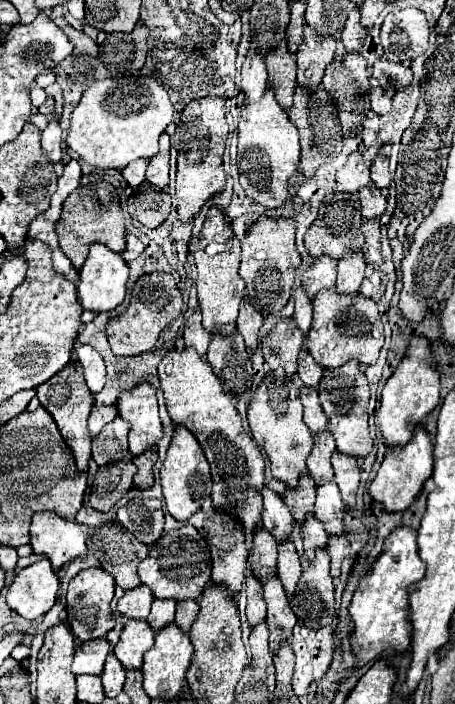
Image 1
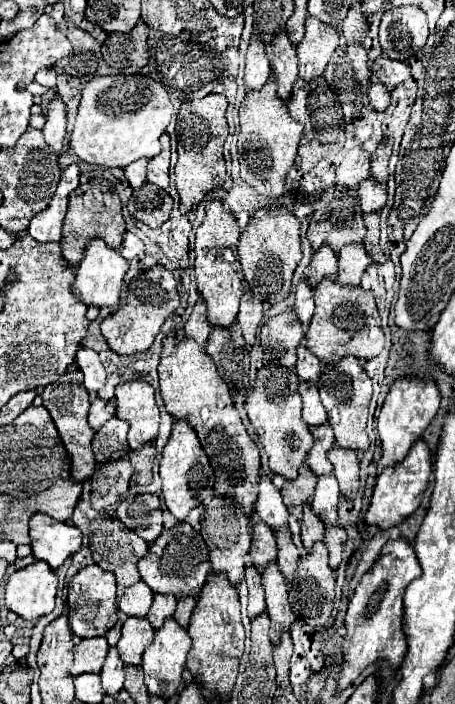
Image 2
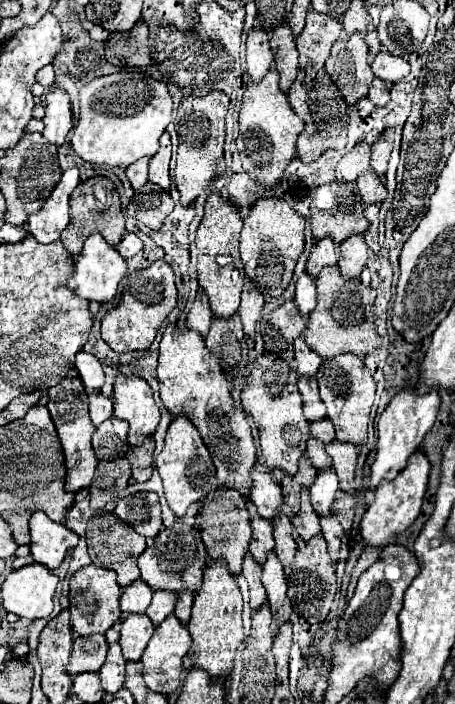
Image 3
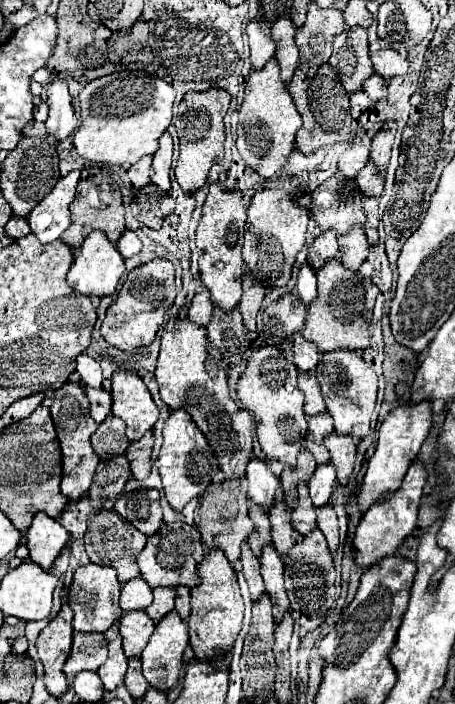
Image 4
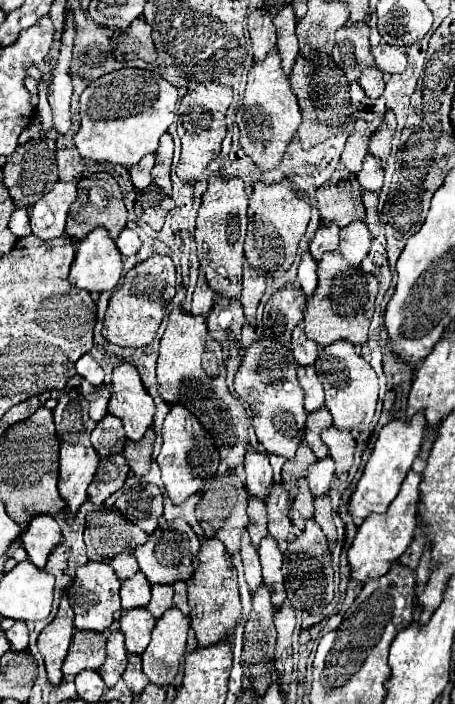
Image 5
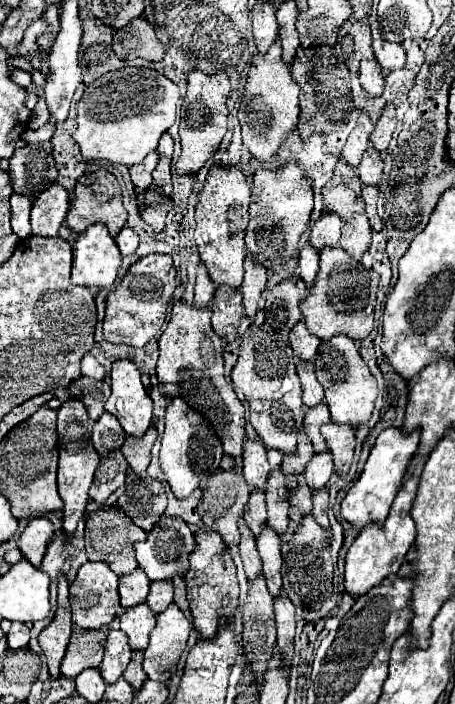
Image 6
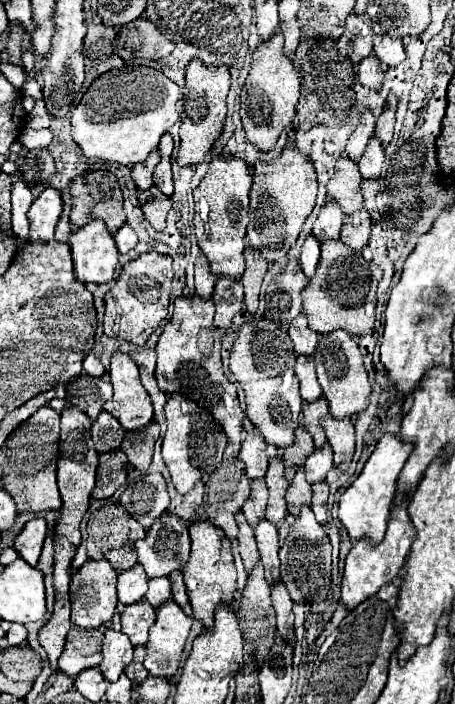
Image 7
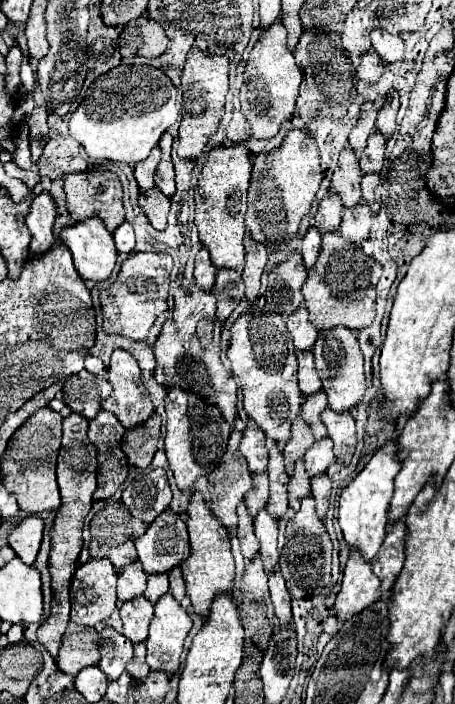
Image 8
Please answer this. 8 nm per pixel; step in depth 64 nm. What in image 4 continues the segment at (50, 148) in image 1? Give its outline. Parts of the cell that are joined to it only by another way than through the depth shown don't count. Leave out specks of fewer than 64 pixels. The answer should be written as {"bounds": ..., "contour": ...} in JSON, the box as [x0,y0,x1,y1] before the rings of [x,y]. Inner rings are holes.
{"bounds":[46,76,76,138],"contour":[[[54,76],[54,80],[48,84],[48,106],[50,106],[50,118],[46,120],[48,134],[54,134],[56,138],[66,138],[76,128],[76,116],[70,102],[70,92],[66,80],[60,76]]]}

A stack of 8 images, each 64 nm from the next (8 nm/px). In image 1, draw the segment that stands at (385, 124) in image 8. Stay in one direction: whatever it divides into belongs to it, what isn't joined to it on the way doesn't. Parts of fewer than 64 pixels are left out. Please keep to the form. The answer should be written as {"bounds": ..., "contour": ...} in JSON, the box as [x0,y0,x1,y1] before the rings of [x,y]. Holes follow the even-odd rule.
{"bounds":[372,154,390,190],"contour":[[[378,154],[372,162],[372,182],[382,190],[390,186],[390,172],[388,172],[388,158],[384,154]]]}

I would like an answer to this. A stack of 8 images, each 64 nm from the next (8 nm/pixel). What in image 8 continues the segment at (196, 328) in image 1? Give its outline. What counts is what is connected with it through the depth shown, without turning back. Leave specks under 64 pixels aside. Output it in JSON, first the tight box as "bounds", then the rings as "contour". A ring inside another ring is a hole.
{"bounds":[194,250,216,290],"contour":[[[200,250],[196,256],[196,268],[194,268],[194,278],[204,290],[212,290],[214,278],[216,278],[216,268],[212,266],[208,258],[208,250]]]}

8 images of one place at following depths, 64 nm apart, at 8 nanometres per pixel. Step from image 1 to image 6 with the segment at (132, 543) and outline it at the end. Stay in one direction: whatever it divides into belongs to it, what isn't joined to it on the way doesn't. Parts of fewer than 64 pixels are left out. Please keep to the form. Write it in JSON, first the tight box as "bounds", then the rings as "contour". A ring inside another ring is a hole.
{"bounds":[86,504,146,576],"contour":[[[94,504],[94,510],[86,512],[86,552],[90,560],[106,562],[118,576],[130,574],[138,568],[134,558],[134,544],[146,538],[146,532],[138,528],[120,508],[118,504]]]}

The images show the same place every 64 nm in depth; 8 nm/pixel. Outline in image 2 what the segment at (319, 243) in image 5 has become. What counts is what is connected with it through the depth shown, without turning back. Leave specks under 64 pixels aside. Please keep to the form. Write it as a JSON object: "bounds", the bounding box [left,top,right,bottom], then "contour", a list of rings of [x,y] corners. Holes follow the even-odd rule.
{"bounds":[304,244,338,286],"contour":[[[324,244],[320,246],[320,250],[314,252],[310,264],[304,270],[304,278],[308,280],[310,286],[318,286],[318,282],[324,276],[336,276],[336,270],[338,270],[336,252],[328,244]]]}

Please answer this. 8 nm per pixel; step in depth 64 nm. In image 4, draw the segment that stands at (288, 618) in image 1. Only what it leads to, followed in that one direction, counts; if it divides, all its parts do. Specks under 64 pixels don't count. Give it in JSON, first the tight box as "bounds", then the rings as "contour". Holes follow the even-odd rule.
{"bounds":[260,544,290,622],"contour":[[[272,544],[262,548],[260,564],[262,564],[262,578],[264,578],[266,592],[272,598],[274,618],[276,618],[276,622],[280,622],[280,618],[290,608],[290,602],[288,602],[288,596],[286,596],[286,590],[284,590],[284,564],[282,564],[282,558],[274,550]]]}

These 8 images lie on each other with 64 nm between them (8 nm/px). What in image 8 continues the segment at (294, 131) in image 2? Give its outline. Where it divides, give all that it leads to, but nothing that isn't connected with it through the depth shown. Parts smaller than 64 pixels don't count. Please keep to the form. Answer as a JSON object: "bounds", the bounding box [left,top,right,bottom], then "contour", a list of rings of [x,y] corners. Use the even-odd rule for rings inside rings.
{"bounds":[240,20,302,140],"contour":[[[278,20],[272,26],[268,26],[268,30],[262,30],[258,42],[250,50],[246,70],[244,70],[240,102],[242,102],[242,112],[248,118],[254,138],[270,140],[278,134],[280,124],[288,120],[294,112],[300,82],[302,82],[302,72],[294,62],[292,50],[286,46],[284,24]]]}

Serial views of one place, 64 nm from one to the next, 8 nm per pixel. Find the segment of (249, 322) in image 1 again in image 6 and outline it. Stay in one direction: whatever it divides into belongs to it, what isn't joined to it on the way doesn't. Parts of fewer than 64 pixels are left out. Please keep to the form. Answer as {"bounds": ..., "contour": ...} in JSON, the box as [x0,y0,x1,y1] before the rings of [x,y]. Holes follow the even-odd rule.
{"bounds":[240,254,266,318],"contour":[[[250,254],[246,256],[244,260],[244,282],[240,286],[242,290],[242,296],[244,296],[244,308],[246,308],[246,314],[250,318],[254,318],[256,314],[256,306],[258,306],[258,300],[260,300],[260,294],[262,290],[266,288],[266,268],[260,266]]]}

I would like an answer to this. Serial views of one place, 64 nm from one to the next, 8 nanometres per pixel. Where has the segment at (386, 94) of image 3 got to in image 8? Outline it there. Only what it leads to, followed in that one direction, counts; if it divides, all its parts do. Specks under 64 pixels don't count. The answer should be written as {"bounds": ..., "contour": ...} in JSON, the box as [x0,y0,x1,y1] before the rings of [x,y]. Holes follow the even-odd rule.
{"bounds":[358,50,384,82],"contour":[[[368,50],[364,56],[362,56],[362,62],[358,66],[358,78],[364,80],[364,82],[376,82],[380,76],[382,76],[382,70],[384,70],[384,64],[382,64],[382,58],[376,54],[376,50]]]}

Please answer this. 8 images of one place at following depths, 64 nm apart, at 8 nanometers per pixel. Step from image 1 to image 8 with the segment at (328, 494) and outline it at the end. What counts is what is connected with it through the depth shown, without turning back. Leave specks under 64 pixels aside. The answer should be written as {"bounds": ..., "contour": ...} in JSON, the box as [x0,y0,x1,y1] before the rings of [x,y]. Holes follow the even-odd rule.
{"bounds":[304,436,334,476],"contour":[[[324,436],[322,440],[316,440],[316,442],[308,448],[308,454],[304,456],[306,472],[308,472],[310,476],[322,474],[322,472],[326,472],[326,468],[330,466],[332,460],[334,460],[332,440],[330,440],[328,436]]]}

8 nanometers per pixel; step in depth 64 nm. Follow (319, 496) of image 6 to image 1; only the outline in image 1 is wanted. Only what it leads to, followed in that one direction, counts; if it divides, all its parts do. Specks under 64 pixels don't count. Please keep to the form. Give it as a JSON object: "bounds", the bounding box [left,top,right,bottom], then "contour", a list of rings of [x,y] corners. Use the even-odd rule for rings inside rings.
{"bounds":[326,534,350,580],"contour":[[[340,534],[336,538],[330,536],[326,550],[328,550],[330,558],[332,558],[332,562],[330,562],[330,574],[332,574],[334,580],[338,580],[338,576],[340,576],[340,564],[346,558],[346,554],[350,552],[350,542],[348,542],[348,538],[344,534]]]}

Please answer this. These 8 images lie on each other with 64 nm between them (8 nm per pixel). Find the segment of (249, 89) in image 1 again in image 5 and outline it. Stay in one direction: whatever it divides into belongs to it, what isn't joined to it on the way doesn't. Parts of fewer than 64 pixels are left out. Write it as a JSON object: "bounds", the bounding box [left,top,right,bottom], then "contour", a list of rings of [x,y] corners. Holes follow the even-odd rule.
{"bounds":[248,8,276,60],"contour":[[[256,8],[248,18],[248,30],[254,48],[254,60],[262,60],[276,46],[276,28],[272,24],[272,16]]]}

